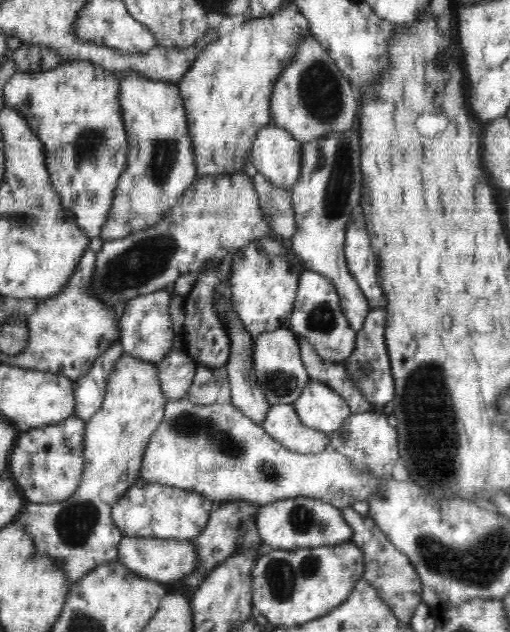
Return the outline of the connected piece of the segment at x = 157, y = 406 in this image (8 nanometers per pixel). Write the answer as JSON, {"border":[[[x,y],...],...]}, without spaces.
{"border":[[[126,353],[122,355],[122,358],[117,362],[115,369],[107,376],[107,384],[106,384],[106,393],[104,396],[103,404],[101,408],[95,412],[95,414],[86,422],[85,427],[85,436],[84,436],[84,471],[77,487],[77,490],[73,492],[73,495],[70,498],[67,498],[63,501],[58,501],[53,504],[37,504],[31,503],[27,504],[25,508],[23,508],[23,512],[19,514],[19,524],[21,524],[21,528],[24,529],[25,532],[29,533],[29,536],[34,540],[34,545],[37,547],[37,550],[44,554],[45,556],[50,556],[53,559],[53,562],[65,573],[66,579],[68,580],[68,584],[75,584],[80,578],[83,578],[89,571],[92,571],[96,566],[99,566],[103,563],[108,563],[109,561],[118,560],[118,546],[121,542],[121,539],[124,537],[124,533],[121,532],[112,519],[112,506],[113,503],[117,503],[137,482],[140,478],[140,468],[142,465],[142,460],[144,459],[144,452],[146,451],[147,445],[151,440],[151,436],[155,430],[157,430],[157,426],[161,424],[161,420],[163,420],[164,416],[164,406],[167,404],[167,399],[165,399],[165,395],[163,395],[163,391],[161,390],[161,383],[158,379],[158,369],[155,363],[149,363],[148,361],[141,361],[135,359]]]}

